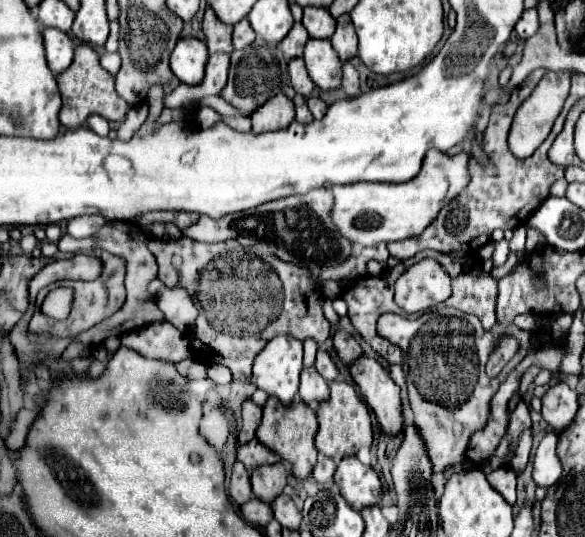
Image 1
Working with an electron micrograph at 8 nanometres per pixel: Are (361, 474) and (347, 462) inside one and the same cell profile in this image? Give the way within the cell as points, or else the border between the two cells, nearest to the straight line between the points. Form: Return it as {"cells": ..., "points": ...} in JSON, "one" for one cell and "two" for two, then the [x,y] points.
{"cells":"one","points":[[354,467]]}

